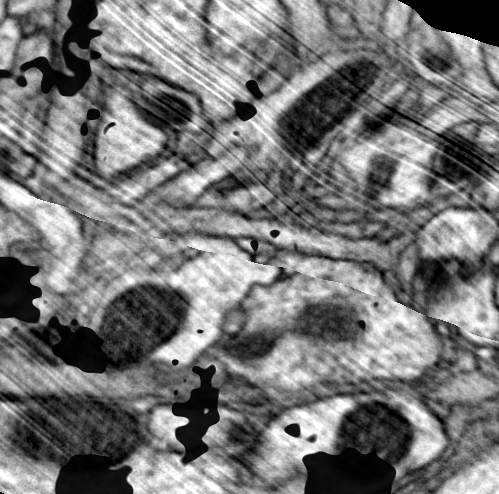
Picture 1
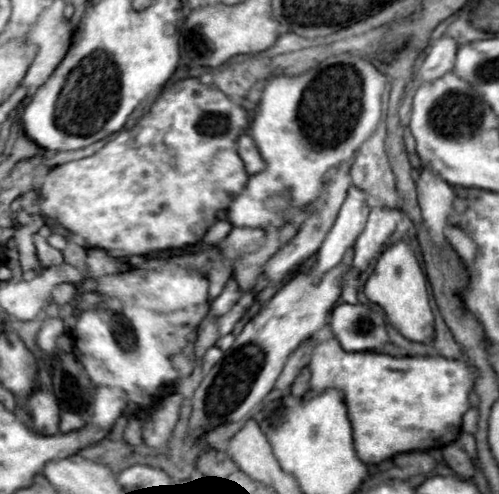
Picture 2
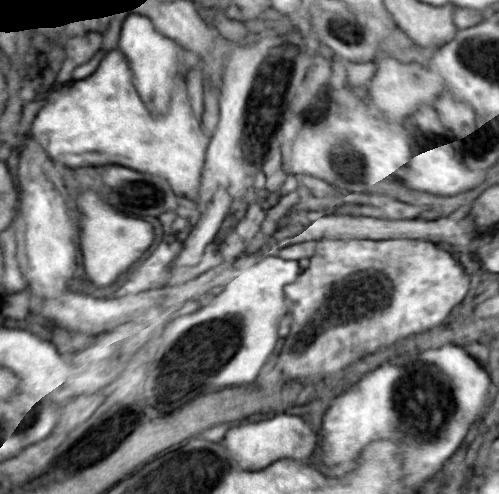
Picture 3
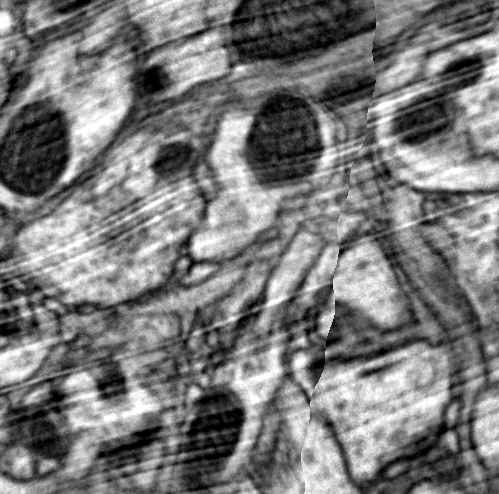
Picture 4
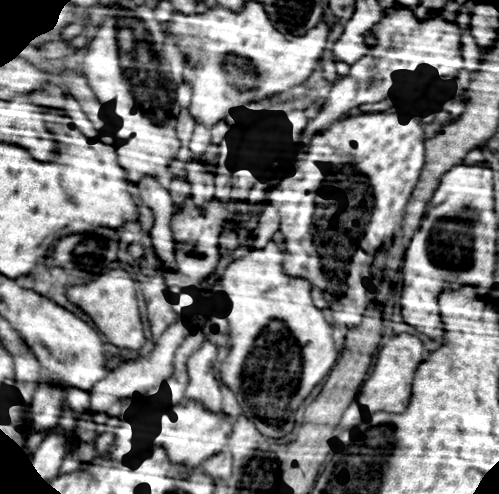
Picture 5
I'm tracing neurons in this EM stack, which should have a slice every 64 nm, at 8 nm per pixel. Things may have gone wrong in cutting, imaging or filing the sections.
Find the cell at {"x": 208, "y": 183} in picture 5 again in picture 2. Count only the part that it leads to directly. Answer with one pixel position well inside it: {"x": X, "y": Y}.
{"x": 314, "y": 232}

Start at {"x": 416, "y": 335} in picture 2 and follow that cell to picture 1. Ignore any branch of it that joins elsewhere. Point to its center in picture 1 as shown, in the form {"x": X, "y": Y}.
{"x": 126, "y": 138}

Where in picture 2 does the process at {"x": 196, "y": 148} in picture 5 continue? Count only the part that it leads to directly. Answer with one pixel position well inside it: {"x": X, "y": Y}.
{"x": 228, "y": 322}

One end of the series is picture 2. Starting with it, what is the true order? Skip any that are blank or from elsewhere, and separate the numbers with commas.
2, 4, 1, 3, 5

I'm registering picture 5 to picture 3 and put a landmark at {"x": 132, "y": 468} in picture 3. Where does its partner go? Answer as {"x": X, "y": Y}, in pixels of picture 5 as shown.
{"x": 304, "y": 492}

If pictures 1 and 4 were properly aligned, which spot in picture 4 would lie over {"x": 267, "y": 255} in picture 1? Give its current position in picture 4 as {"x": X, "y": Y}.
{"x": 180, "y": 271}

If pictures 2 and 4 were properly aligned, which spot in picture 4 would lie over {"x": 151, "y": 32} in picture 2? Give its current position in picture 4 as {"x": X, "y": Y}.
{"x": 106, "y": 75}

